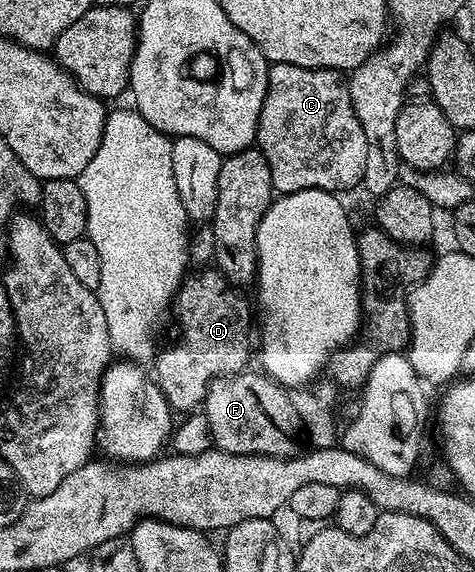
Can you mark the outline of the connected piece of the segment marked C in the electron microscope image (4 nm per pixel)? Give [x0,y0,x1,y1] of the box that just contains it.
[256,64,367,195]

